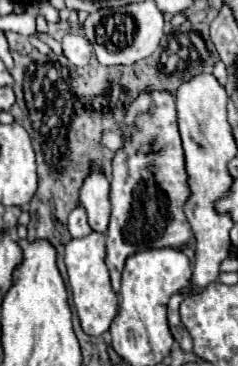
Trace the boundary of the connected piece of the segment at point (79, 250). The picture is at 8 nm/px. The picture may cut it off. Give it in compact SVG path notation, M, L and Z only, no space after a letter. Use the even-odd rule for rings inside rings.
M91 233L81 239L71 239L65 247L65 265L73 293L73 305L77 309L83 331L87 335L103 335L119 311L119 295L111 289L109 271L105 265L105 235Z

